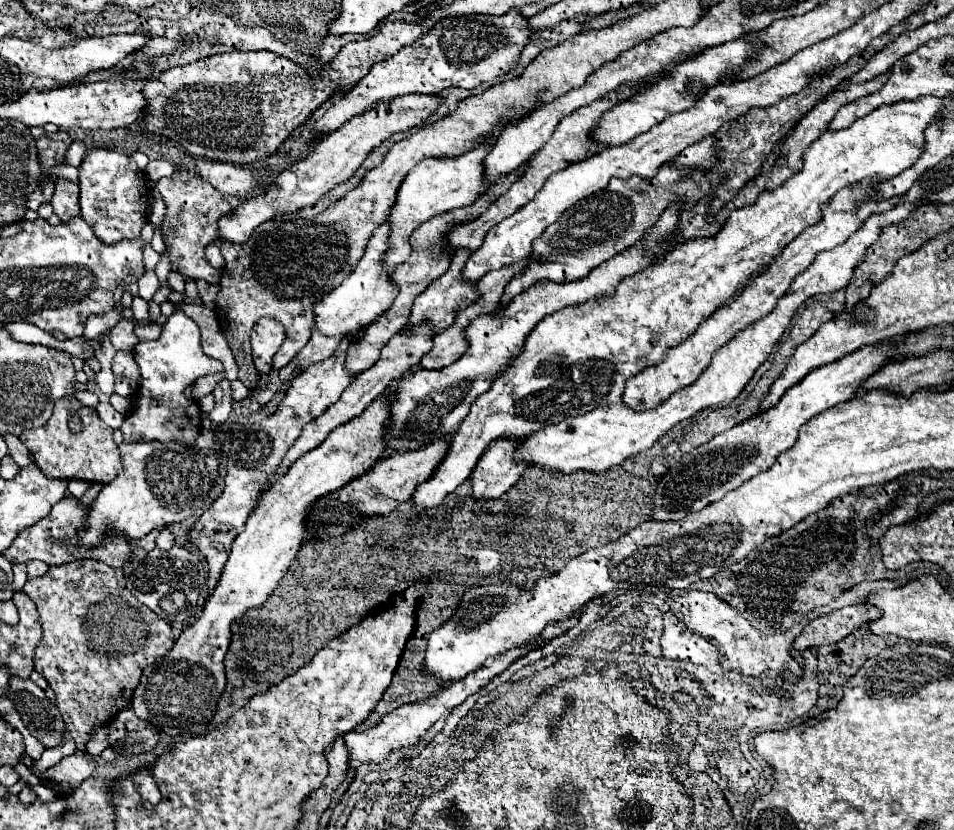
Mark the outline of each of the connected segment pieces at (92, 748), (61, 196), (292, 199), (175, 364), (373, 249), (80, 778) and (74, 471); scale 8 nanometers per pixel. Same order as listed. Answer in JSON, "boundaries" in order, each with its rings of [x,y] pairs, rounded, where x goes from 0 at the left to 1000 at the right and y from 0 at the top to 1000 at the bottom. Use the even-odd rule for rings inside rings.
{"boundaries":[[[[113,872],[111,875],[103,875],[103,880],[94,887],[92,896],[90,896],[90,906],[94,911],[105,911],[105,906],[113,899]]],[[[63,217],[59,222],[59,229],[57,229],[57,236],[52,241],[55,251],[57,251],[57,258],[63,263],[65,270],[73,267],[78,260],[84,258],[84,248],[82,248],[82,224],[78,219],[69,219],[69,217]]],[[[428,113],[428,116],[417,116],[411,123],[398,123],[394,130],[384,133],[369,145],[361,147],[354,157],[346,159],[340,164],[329,183],[312,193],[308,200],[300,202],[289,219],[279,229],[279,234],[266,236],[256,241],[249,251],[245,251],[243,258],[231,263],[231,287],[256,294],[258,287],[268,277],[279,265],[285,265],[291,258],[298,255],[310,255],[319,248],[327,248],[333,239],[338,239],[344,229],[354,224],[356,219],[365,217],[382,195],[382,190],[398,176],[405,166],[409,166],[415,159],[426,159],[430,154],[436,154],[447,147],[447,142],[459,133],[463,118],[461,116],[449,116],[449,113]]],[[[184,373],[172,390],[170,405],[161,412],[147,412],[140,422],[140,431],[147,441],[147,451],[149,458],[145,463],[145,467],[140,470],[140,480],[138,480],[138,492],[132,499],[130,511],[126,513],[126,520],[130,523],[130,533],[151,533],[151,530],[168,530],[168,533],[176,533],[176,530],[187,530],[187,533],[195,533],[201,535],[210,520],[210,492],[208,487],[193,477],[193,467],[199,465],[205,455],[216,453],[216,451],[229,451],[235,448],[233,436],[216,429],[212,424],[210,417],[210,398],[208,390],[203,386],[199,386],[191,373]]],[[[409,267],[396,272],[384,296],[379,313],[375,316],[373,325],[342,359],[329,366],[329,395],[342,405],[363,405],[373,402],[388,388],[392,388],[400,376],[407,373],[409,364],[413,364],[413,354],[417,347],[409,340],[407,325],[400,325],[400,306],[405,306],[405,282],[409,282]]],[[[80,904],[75,911],[65,913],[61,920],[44,930],[42,945],[50,947],[59,957],[73,957],[78,954],[90,937],[96,935],[101,925],[101,916],[94,913],[90,906]]],[[[71,475],[57,487],[57,499],[44,516],[34,516],[23,520],[21,530],[31,542],[36,557],[50,576],[84,576],[90,581],[117,581],[128,566],[128,554],[124,547],[124,537],[117,530],[119,518],[111,513],[99,492],[84,489],[78,475]],[[80,496],[86,501],[88,518],[84,523],[75,523],[71,516],[71,499]]]]}

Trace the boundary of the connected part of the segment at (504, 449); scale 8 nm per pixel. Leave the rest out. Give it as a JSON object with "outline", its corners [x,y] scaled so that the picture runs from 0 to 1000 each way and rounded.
{"outline":[[[524,528],[514,535],[493,573],[497,600],[522,600],[549,571],[551,561],[539,557],[539,537],[543,537],[543,533],[547,530]]]}

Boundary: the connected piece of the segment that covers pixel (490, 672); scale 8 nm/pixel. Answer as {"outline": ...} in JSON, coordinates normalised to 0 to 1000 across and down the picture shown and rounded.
{"outline":[[[543,778],[543,783],[535,783],[535,788],[526,788],[526,793],[518,793],[518,798],[505,802],[503,807],[497,807],[497,812],[491,812],[488,817],[476,822],[476,827],[470,827],[468,831],[461,831],[457,836],[453,836],[451,841],[442,843],[442,846],[436,846],[436,848],[426,848],[426,851],[419,851],[415,855],[411,855],[409,860],[405,860],[400,865],[400,870],[388,880],[382,880],[382,882],[365,882],[361,884],[363,889],[363,899],[367,904],[367,911],[377,916],[377,918],[400,918],[413,901],[419,901],[419,899],[434,899],[438,896],[438,889],[442,889],[451,875],[461,867],[465,860],[470,860],[476,851],[484,848],[491,839],[499,836],[503,829],[507,829],[516,817],[520,817],[522,812],[526,812],[537,798],[541,798],[543,793],[547,793],[549,788],[553,788],[556,783],[551,783],[549,778]]]}

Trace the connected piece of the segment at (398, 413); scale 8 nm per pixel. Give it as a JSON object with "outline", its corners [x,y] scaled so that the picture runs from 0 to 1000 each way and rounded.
{"outline":[[[702,248],[702,253],[698,253],[698,258],[694,258],[694,263],[688,267],[686,277],[681,277],[681,282],[673,287],[673,292],[639,311],[639,316],[633,316],[631,320],[621,325],[618,333],[595,342],[564,340],[564,345],[556,345],[556,349],[543,354],[543,359],[539,359],[539,364],[530,369],[530,378],[526,378],[526,383],[520,381],[518,386],[514,378],[499,383],[488,398],[491,424],[482,434],[461,446],[436,446],[428,455],[419,458],[413,470],[409,470],[417,472],[415,482],[411,484],[411,525],[407,528],[409,540],[415,545],[438,542],[457,528],[476,523],[484,506],[491,501],[497,482],[514,470],[518,455],[522,455],[522,451],[526,451],[547,424],[551,402],[560,398],[560,393],[570,381],[581,378],[583,373],[589,373],[593,369],[614,364],[614,359],[631,359],[631,354],[644,354],[644,347],[648,345],[648,340],[652,340],[652,335],[660,335],[660,330],[669,330],[669,325],[677,325],[677,320],[694,313],[704,301],[702,289],[709,289],[713,255],[715,248]]]}

